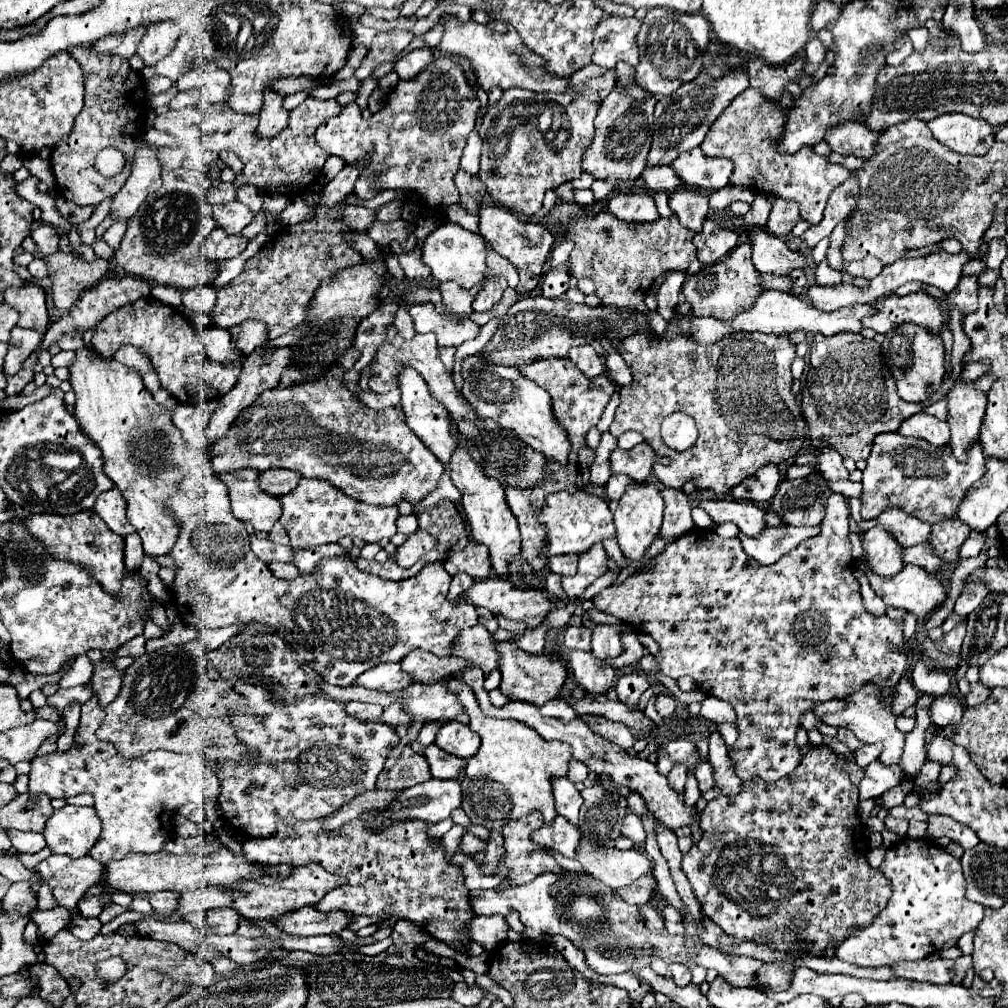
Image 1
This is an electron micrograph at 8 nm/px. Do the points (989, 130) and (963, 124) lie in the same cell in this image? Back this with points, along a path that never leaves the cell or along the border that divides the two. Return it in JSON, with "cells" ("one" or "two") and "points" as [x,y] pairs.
{"cells":"one","points":[[975,124]]}

